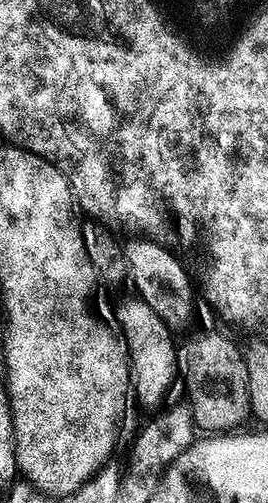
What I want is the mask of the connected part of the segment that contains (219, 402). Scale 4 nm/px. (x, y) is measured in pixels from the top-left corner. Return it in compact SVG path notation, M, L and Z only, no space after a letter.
M197 332L177 344L177 371L189 391L187 403L196 427L205 434L229 434L250 419L249 383L242 349L221 332Z

